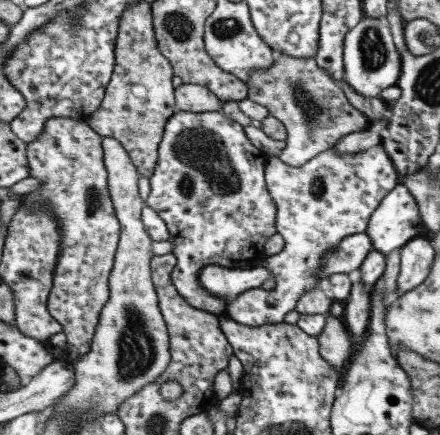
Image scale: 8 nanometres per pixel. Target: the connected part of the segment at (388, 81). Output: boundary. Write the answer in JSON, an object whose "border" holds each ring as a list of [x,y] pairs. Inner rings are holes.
{"border":[[[363,16],[361,21],[345,34],[342,44],[344,80],[361,98],[379,98],[383,89],[394,86],[400,73],[400,56],[395,50],[388,21]]]}

